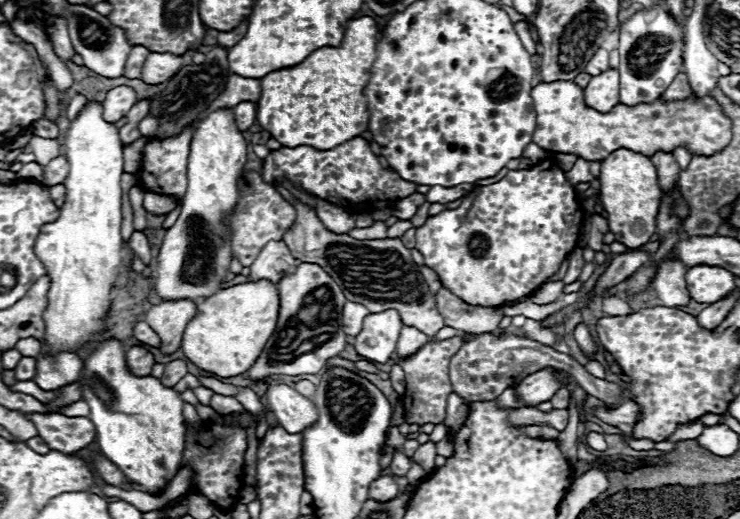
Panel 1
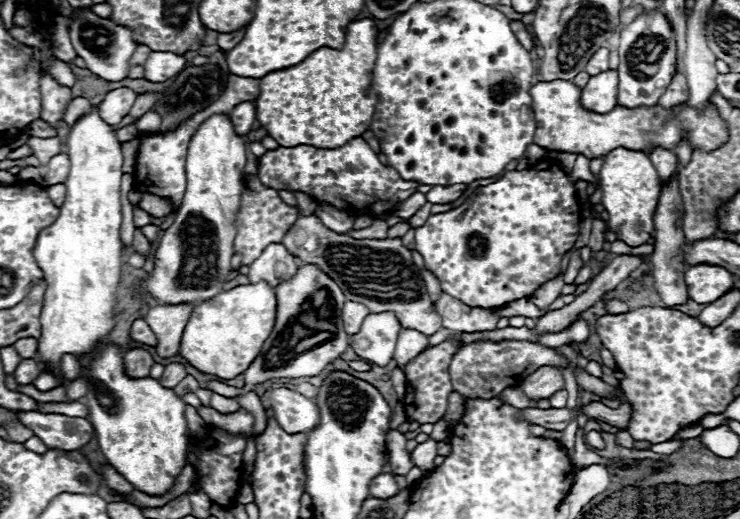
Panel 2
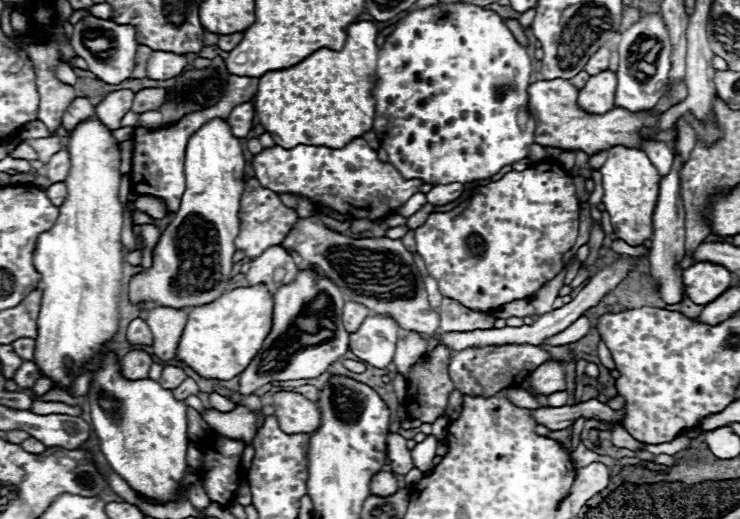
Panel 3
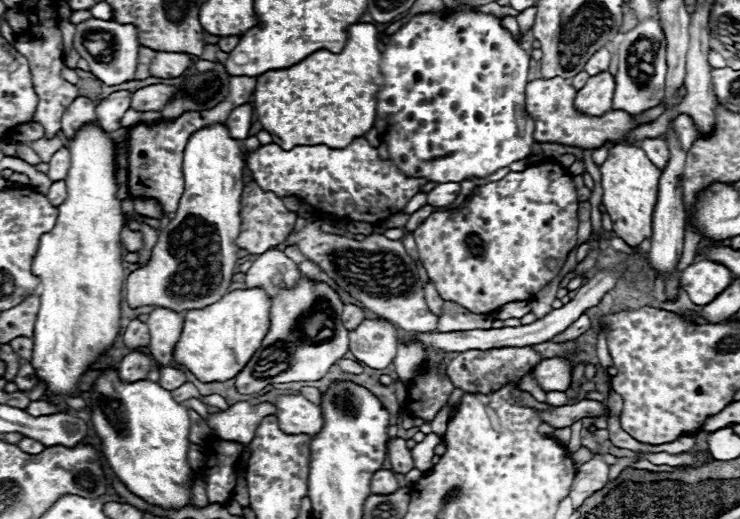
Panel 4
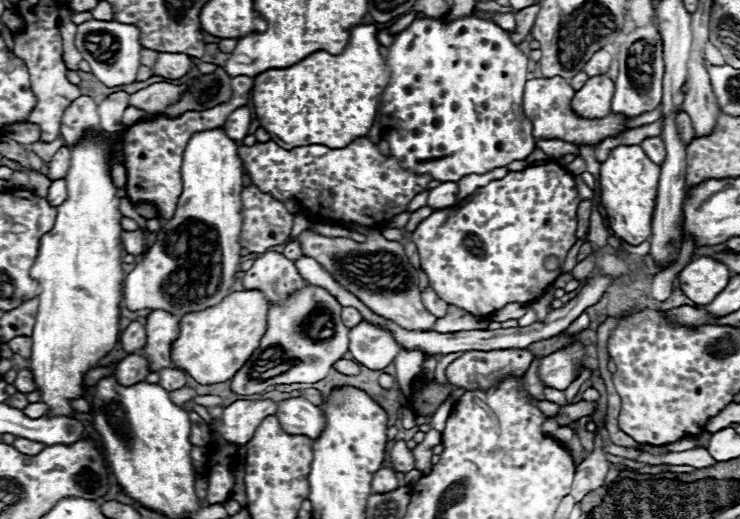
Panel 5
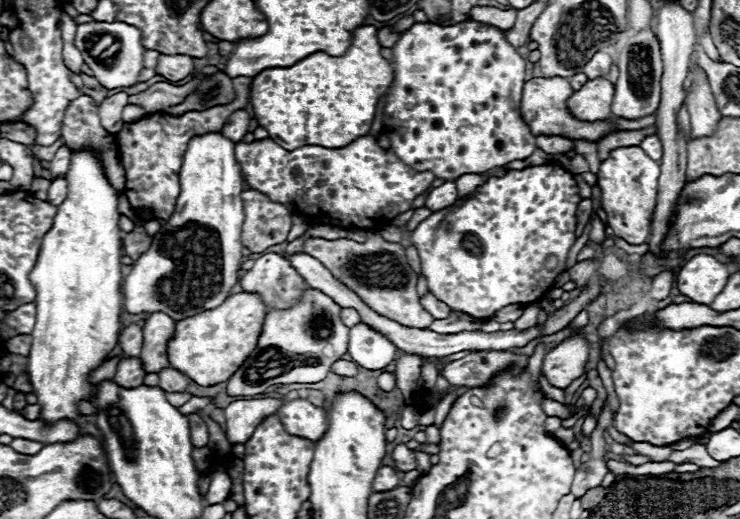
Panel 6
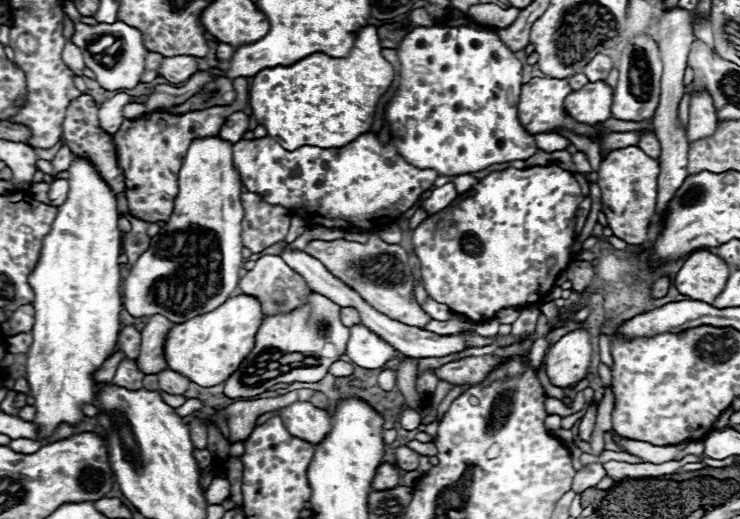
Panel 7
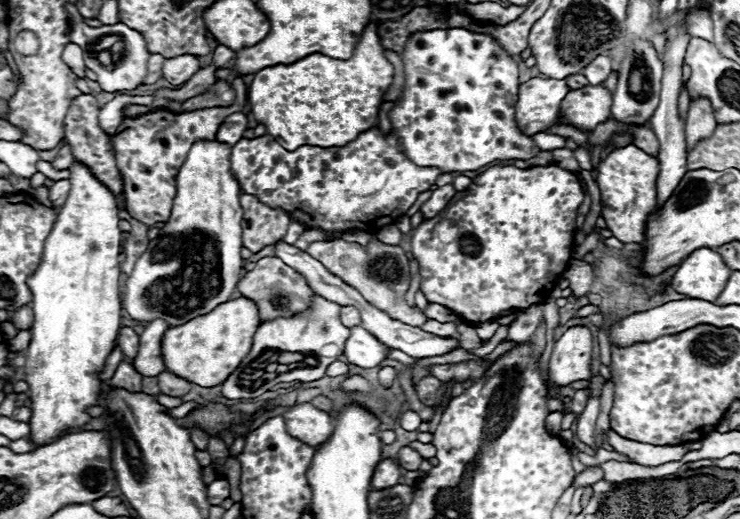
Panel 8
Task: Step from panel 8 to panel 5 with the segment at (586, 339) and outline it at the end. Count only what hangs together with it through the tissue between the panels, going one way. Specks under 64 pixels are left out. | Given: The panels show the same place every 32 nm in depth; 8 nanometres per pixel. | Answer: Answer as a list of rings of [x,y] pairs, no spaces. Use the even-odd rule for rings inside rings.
[[[572,340],[568,346],[542,358],[540,380],[556,390],[566,390],[570,382],[580,374],[584,354],[584,346],[578,340]]]

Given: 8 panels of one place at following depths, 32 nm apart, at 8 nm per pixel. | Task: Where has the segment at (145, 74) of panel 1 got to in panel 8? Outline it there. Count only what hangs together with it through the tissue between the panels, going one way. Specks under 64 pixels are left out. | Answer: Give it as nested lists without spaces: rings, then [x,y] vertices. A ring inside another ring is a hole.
[[[184,54],[184,56],[176,56],[176,58],[166,58],[164,60],[164,66],[162,66],[162,76],[170,84],[180,86],[180,84],[188,82],[198,70],[200,70],[198,56]]]

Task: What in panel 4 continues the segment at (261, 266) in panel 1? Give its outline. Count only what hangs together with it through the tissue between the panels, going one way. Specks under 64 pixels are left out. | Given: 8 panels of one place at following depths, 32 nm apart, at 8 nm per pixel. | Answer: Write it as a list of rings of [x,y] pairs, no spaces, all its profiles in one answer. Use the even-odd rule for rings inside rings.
[[[270,248],[254,260],[244,282],[246,288],[262,288],[274,300],[280,290],[300,284],[300,272],[284,252]]]

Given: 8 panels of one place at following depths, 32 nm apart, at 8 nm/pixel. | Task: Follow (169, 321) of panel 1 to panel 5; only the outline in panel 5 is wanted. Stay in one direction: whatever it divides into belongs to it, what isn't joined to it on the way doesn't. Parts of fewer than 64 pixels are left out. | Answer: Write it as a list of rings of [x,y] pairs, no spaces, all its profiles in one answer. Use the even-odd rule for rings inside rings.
[[[154,310],[146,322],[146,344],[142,348],[142,356],[150,364],[150,372],[158,372],[162,368],[172,366],[170,362],[170,344],[178,334],[178,318],[164,310]]]

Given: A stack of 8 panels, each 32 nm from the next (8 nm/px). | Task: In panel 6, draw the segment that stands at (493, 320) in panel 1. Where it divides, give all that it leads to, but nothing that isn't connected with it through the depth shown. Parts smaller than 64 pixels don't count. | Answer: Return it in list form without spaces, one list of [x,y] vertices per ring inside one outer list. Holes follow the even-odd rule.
[[[452,310],[452,314],[446,320],[434,320],[428,330],[438,332],[438,334],[458,334],[462,330],[478,330],[484,322],[482,320],[474,320],[464,312],[456,312]]]

